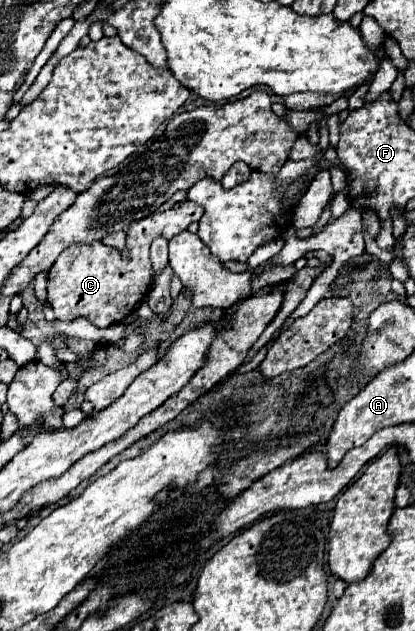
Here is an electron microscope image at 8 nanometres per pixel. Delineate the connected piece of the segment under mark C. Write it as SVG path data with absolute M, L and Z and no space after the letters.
M186 200L180 204L180 208L172 208L168 212L154 212L146 220L130 224L126 240L130 260L124 260L116 248L102 242L66 248L48 272L48 304L54 308L54 312L58 312L58 320L72 320L82 316L88 318L92 324L106 328L132 314L138 308L140 300L148 294L152 284L152 266L148 254L152 240L159 236L170 240L174 234L186 230L192 222L198 222L202 214L202 206Z

